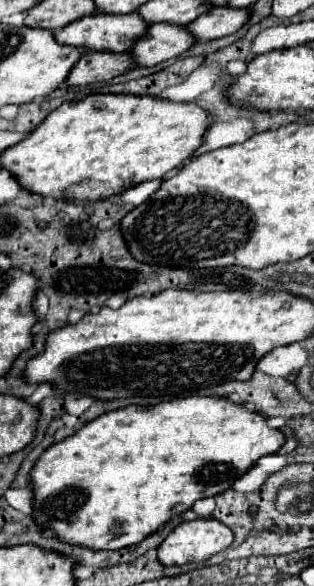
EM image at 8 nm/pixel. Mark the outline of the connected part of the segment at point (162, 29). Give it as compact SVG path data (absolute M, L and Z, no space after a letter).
M153 24L149 32L135 42L131 48L139 66L155 66L163 60L177 58L185 54L191 46L195 46L195 36L187 30L187 26L179 24Z

